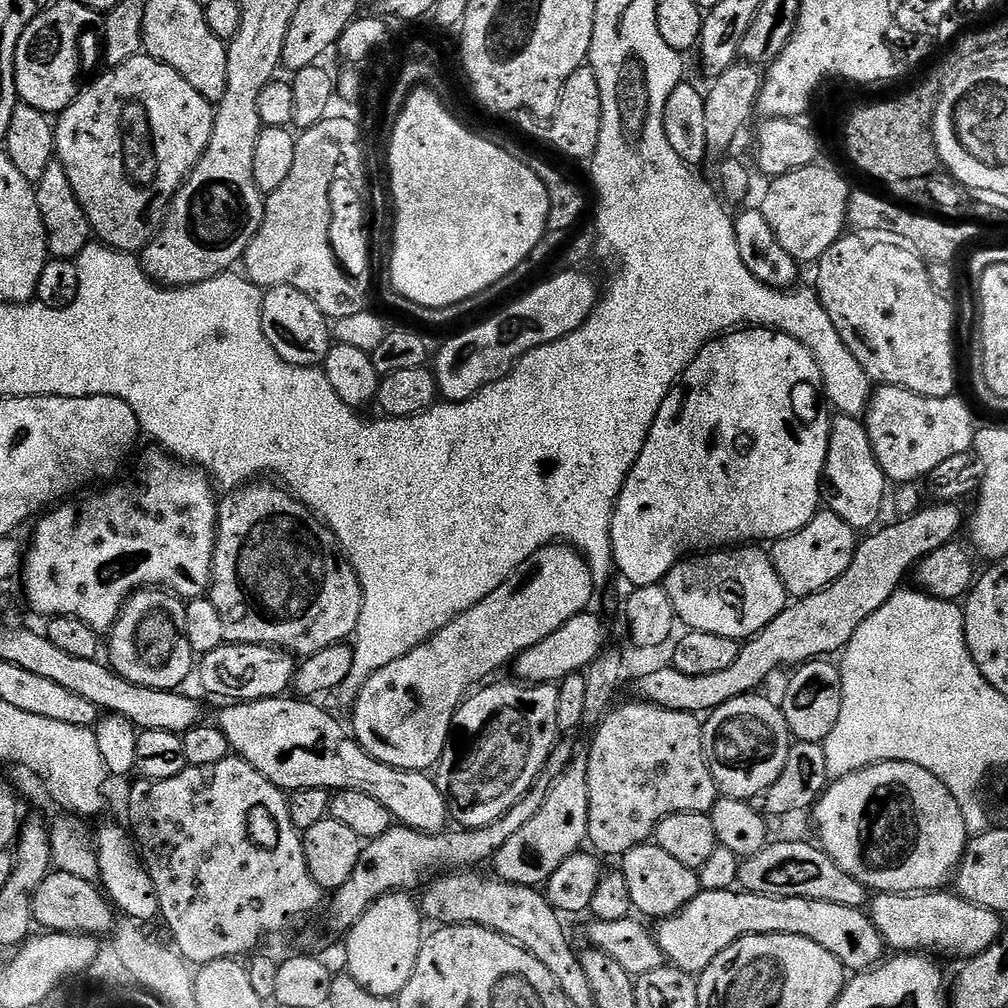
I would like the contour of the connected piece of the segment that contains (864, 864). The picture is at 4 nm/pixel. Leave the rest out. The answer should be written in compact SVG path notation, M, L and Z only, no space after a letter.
M887 760L833 779L810 816L816 819L819 847L876 894L943 889L959 869L970 839L954 794L914 762Z

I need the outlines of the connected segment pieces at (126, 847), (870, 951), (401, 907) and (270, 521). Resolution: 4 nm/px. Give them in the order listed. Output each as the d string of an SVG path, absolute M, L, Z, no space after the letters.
M106 826L96 834L94 845L99 864L99 881L115 909L141 924L146 924L152 918L157 919L160 913L158 892L154 889L149 872L145 870L131 833L125 827Z
M743 890L701 891L681 912L675 912L673 916L659 921L654 928L656 942L664 952L665 961L673 968L681 968L683 972L693 974L704 972L710 961L718 954L722 954L722 950L726 950L734 941L741 940L744 936L773 936L774 934L810 938L810 942L818 942L822 950L830 950L830 954L834 954L834 958L838 958L838 962L842 962L845 969L856 974L875 968L886 956L884 940L878 934L871 915L867 911L850 906L838 906L834 902L814 902L806 898L778 898Z
M404 890L388 892L375 900L366 914L362 914L360 921L346 933L347 975L353 976L366 990L370 990L370 994L399 997L416 968L422 943L422 913L417 901L408 896L411 895Z
M248 482L221 499L216 514L216 549L212 555L210 599L222 614L229 644L270 644L303 658L326 646L347 641L355 633L362 610L356 571L340 550L331 528L283 487Z

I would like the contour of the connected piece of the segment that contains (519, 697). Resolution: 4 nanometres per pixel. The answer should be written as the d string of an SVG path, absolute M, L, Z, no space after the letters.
M511 683L496 684L493 688L481 687L461 703L452 719L452 729L448 732L440 761L434 769L436 785L448 803L451 819L465 828L485 828L509 812L540 777L544 763L558 742L557 685Z

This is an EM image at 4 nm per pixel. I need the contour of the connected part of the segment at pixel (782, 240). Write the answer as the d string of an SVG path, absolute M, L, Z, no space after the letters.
M817 162L809 168L775 177L764 192L764 201L758 204L782 250L797 262L819 261L820 256L826 254L826 250L830 250L830 246L834 246L834 242L846 232L850 187L834 169L822 165Z

